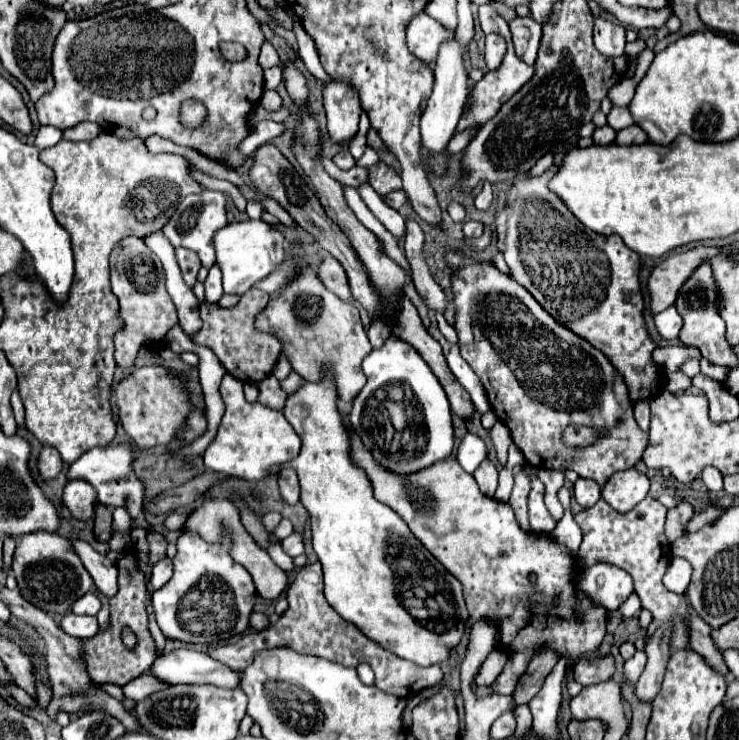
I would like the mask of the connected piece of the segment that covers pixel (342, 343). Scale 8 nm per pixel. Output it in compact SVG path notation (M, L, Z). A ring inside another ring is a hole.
M301 265L295 277L279 291L277 299L271 299L267 307L257 313L255 329L279 337L283 345L281 353L289 359L291 369L305 381L319 381L319 365L327 363L335 369L337 393L343 401L353 401L359 389L363 389L367 379L361 371L361 361L371 353L371 343L365 337L359 311L353 303L331 293L309 265Z

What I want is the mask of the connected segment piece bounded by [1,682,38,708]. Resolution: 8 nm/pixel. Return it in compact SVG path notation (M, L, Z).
M15 682L1 685L15 701L25 708L33 708L38 705L38 701L33 699L26 691L18 687Z

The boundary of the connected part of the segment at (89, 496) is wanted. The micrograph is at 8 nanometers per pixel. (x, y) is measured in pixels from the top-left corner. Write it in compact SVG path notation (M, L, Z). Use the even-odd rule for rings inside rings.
M69 481L63 491L63 505L79 521L87 521L95 511L95 489L87 481Z

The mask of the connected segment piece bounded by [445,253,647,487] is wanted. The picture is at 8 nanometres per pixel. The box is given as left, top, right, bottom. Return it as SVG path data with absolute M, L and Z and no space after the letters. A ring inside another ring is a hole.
M447 253L445 261L457 271L453 277L453 291L457 305L455 331L459 335L461 357L477 373L493 413L509 427L513 443L521 449L527 463L537 469L573 469L579 477L593 479L601 487L615 471L633 469L647 447L647 433L635 423L629 389L623 375L613 369L611 361L589 341L583 341L583 337L571 333L565 325L559 325L559 321L555 321L523 285L501 273L495 265L467 259L461 253ZM567 425L593 427L603 431L603 435L595 445L567 447L563 443L563 431Z

